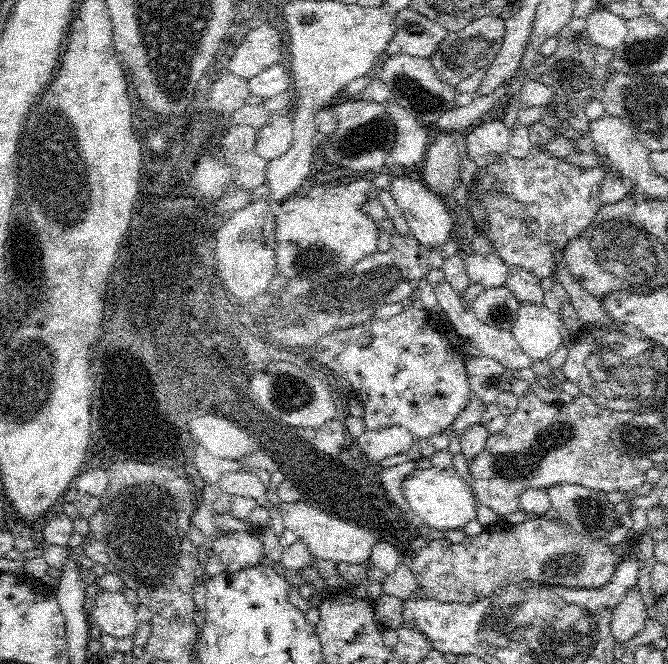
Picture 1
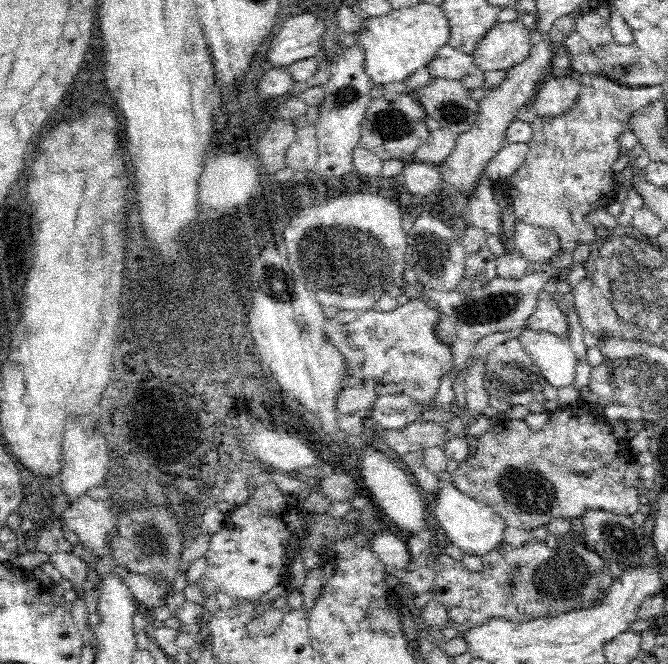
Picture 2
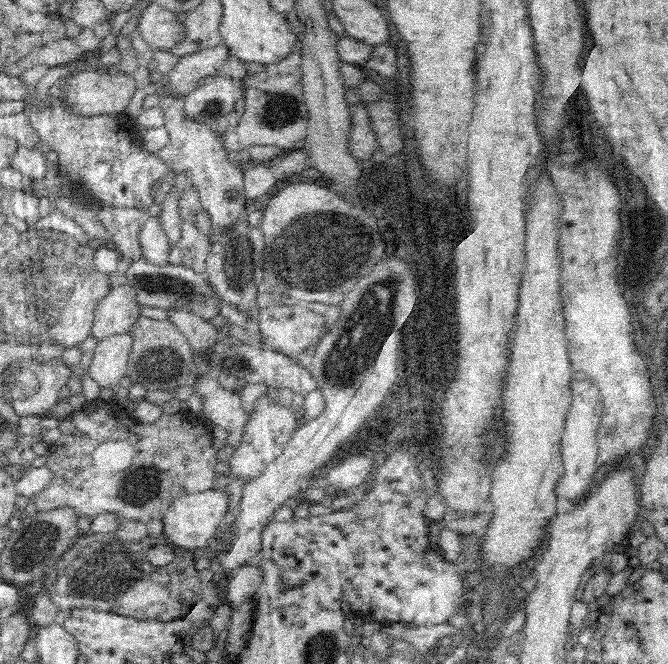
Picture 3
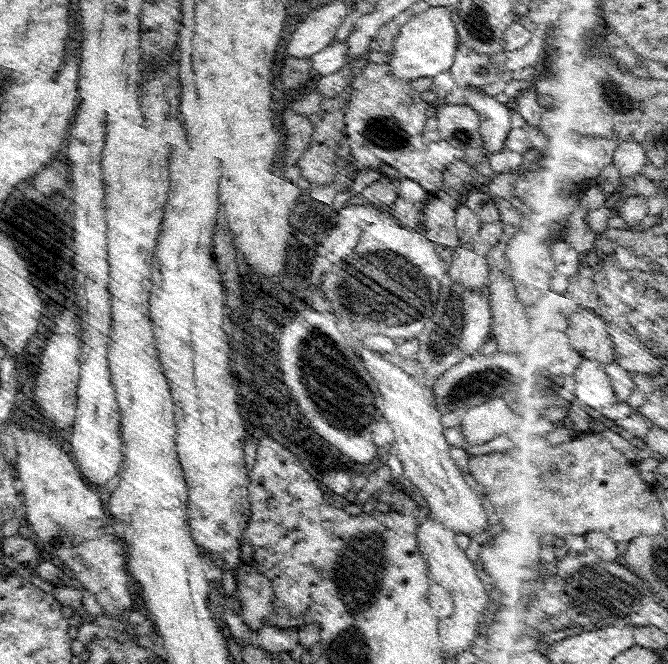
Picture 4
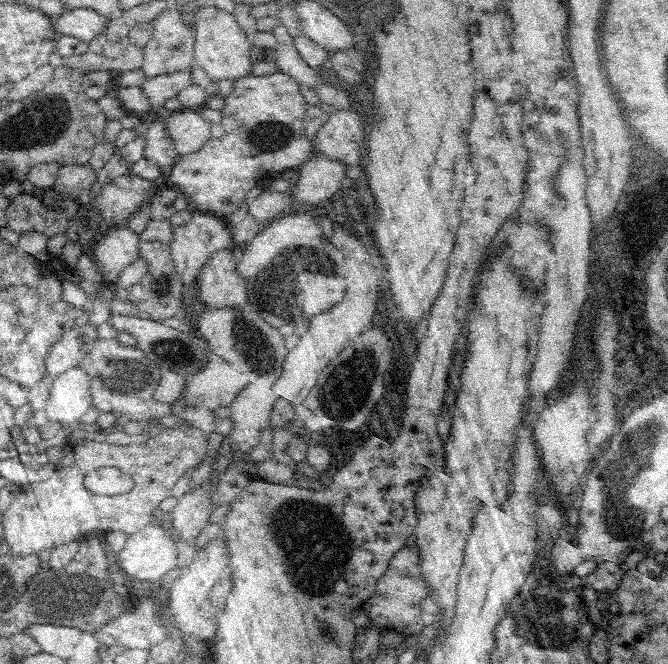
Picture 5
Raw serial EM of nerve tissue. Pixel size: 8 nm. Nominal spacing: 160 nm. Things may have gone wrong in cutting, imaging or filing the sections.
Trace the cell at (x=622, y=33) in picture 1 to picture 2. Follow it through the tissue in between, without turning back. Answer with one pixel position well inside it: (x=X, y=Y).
(x=595, y=28)

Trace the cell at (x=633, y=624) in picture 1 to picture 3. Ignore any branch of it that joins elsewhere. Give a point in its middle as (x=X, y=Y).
(x=55, y=648)

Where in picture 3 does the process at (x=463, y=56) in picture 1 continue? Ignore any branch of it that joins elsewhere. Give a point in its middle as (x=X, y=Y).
(x=159, y=29)

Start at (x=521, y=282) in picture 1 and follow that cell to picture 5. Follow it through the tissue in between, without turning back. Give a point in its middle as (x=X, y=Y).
(x=66, y=354)

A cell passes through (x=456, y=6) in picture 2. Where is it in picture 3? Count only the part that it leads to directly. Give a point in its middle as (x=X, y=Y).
(x=200, y=27)

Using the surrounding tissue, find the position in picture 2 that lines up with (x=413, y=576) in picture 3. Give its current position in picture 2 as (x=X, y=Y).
(x=244, y=562)

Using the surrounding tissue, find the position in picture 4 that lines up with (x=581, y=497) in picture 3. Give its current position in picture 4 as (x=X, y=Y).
(x=89, y=500)

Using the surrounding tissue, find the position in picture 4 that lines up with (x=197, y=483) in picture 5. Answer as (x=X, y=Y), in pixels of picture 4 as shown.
(x=474, y=505)

